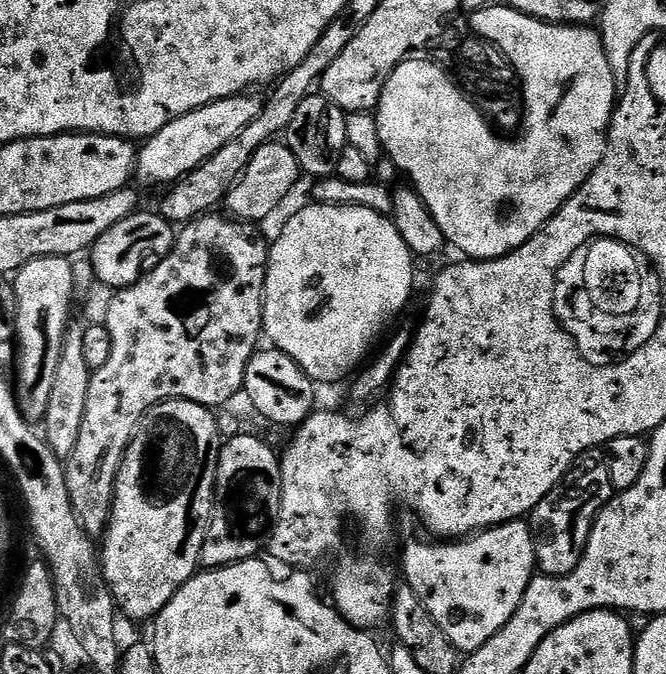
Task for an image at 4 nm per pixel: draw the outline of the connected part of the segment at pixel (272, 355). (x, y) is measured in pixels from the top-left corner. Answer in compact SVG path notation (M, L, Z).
M268 346L257 350L250 358L244 375L243 395L248 395L248 400L272 424L292 424L298 426L311 416L314 411L312 403L316 400L317 389L313 380L304 373L284 352L279 352L275 346Z

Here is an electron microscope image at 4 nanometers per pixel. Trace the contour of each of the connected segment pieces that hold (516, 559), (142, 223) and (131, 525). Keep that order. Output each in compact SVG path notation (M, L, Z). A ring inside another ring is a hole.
M523 519L511 520L496 528L485 528L471 536L453 539L451 542L432 542L412 540L404 548L404 576L407 587L420 599L422 606L438 622L442 634L461 654L467 654L486 646L510 618L514 610L522 606L522 594L530 586L537 571L536 544L532 541L532 529Z
M137 211L135 216L118 222L118 226L110 226L110 230L106 230L106 234L102 234L102 238L98 238L92 245L92 268L96 271L95 279L99 283L110 286L113 290L128 288L140 281L149 265L159 264L170 254L176 244L177 229L155 211L144 211Z
M167 400L158 406L154 406L145 414L140 421L140 427L136 430L135 438L130 442L130 446L124 455L124 461L120 467L120 473L116 479L116 492L112 495L112 512L108 515L108 527L104 530L102 537L102 551L98 559L100 567L104 570L104 580L108 584L108 589L112 592L112 597L116 600L117 609L124 612L132 620L151 621L162 611L174 598L174 594L187 580L191 580L200 568L200 555L202 554L202 542L206 538L208 523L212 517L212 509L217 503L216 492L216 471L220 465L220 446L222 437L216 425L216 416L209 409L200 404L195 404L189 400Z

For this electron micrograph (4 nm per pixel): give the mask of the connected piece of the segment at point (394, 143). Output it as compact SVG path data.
M496 2L489 8L478 9L471 17L470 28L481 41L489 40L498 51L504 52L505 58L512 63L511 71L521 76L524 84L528 84L528 132L524 132L524 140L520 140L520 144L500 144L500 140L492 140L492 136L488 136L488 128L480 124L480 116L476 116L476 112L472 112L472 108L468 108L468 104L464 104L464 100L460 100L460 96L452 92L452 84L448 84L449 73L428 58L409 58L402 61L394 70L394 74L390 74L380 95L380 104L374 110L383 155L387 158L389 156L393 166L412 179L409 180L411 187L415 188L416 193L424 200L434 222L438 222L445 241L449 245L453 244L458 251L464 252L460 254L473 260L497 260L499 256L518 250L518 246L525 244L539 228L543 228L552 215L592 177L593 170L604 157L604 151L608 145L608 128L612 124L612 114L618 107L618 89L614 82L614 74L610 70L606 50L603 49L603 39L595 27L578 24L547 24L545 20L536 20L503 3L500 4Z

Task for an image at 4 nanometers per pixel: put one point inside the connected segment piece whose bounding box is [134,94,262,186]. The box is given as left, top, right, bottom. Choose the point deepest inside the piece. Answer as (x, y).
(181, 146)

